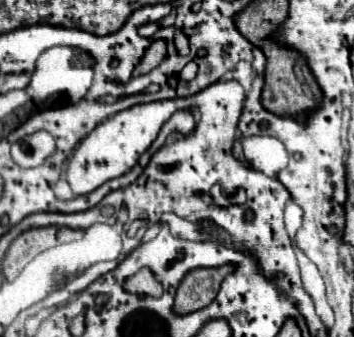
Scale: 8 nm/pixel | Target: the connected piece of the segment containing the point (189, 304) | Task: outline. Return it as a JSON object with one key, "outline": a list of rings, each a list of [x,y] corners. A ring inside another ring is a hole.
{"outline":[[[227,263],[225,267],[219,267],[219,269],[189,271],[177,289],[175,311],[183,315],[183,313],[191,313],[207,307],[215,299],[221,279],[231,271],[235,271],[233,263],[231,265]]]}

